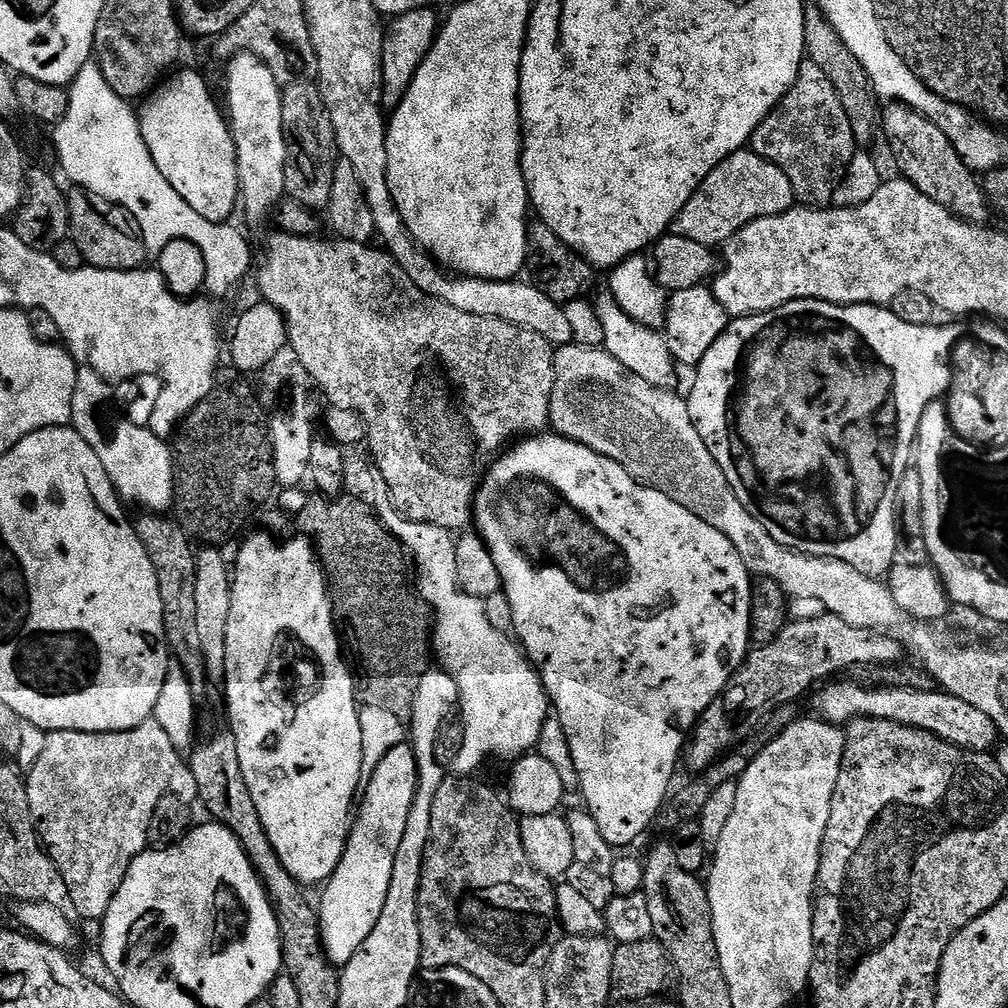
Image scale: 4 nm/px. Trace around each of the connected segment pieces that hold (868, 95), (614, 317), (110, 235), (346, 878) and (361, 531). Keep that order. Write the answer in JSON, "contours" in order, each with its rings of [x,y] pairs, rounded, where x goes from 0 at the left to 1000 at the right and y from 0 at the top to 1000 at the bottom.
{"contours":[[[[809,6],[799,7],[798,10],[798,50],[801,59],[806,60],[808,65],[813,65],[819,77],[823,77],[823,81],[827,81],[831,101],[835,101],[835,109],[839,109],[839,117],[843,117],[850,144],[861,145],[857,143],[865,139],[865,122],[868,124],[871,119],[870,100],[862,84],[861,74],[851,60],[843,54],[825,23],[818,18],[815,10]]],[[[606,292],[598,293],[590,295],[589,301],[593,319],[597,319],[599,348],[609,355],[613,355],[613,359],[617,359],[617,363],[621,363],[621,367],[625,367],[630,373],[637,375],[637,379],[645,379],[645,383],[650,385],[666,386],[668,384],[667,376],[671,373],[673,361],[668,357],[666,349],[662,345],[660,334],[652,326],[642,325],[629,319],[629,315],[625,315],[617,308],[617,304],[613,304],[613,300]]],[[[68,186],[67,234],[81,248],[81,256],[88,266],[128,270],[144,261],[143,238],[135,217],[124,206],[112,204],[98,196],[92,196],[81,187]]],[[[405,736],[391,740],[391,744],[387,744],[387,748],[379,752],[379,756],[375,756],[375,764],[371,764],[371,768],[364,775],[363,786],[365,782],[366,790],[356,795],[355,805],[345,827],[345,838],[339,847],[339,855],[320,878],[321,894],[315,897],[321,944],[334,958],[345,956],[347,950],[355,946],[359,935],[367,931],[367,923],[371,923],[371,919],[375,919],[375,911],[379,911],[379,899],[383,899],[383,887],[387,884],[387,867],[391,867],[391,847],[395,847],[395,835],[399,835],[399,826],[403,824],[403,812],[407,812],[407,800],[411,800],[414,776],[415,762],[411,756],[411,744]]],[[[344,490],[330,496],[307,495],[304,506],[297,508],[296,516],[302,527],[299,529],[310,537],[327,576],[329,605],[334,616],[339,617],[340,638],[346,648],[349,646],[353,650],[351,674],[354,695],[360,700],[379,700],[379,704],[395,708],[397,714],[408,715],[411,685],[415,685],[419,669],[427,662],[431,608],[407,582],[407,560],[401,541],[381,522],[368,502]]]]}

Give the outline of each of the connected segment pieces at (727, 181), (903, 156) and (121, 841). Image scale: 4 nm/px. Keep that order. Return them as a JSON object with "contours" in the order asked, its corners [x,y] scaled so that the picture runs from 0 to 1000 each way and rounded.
{"contours":[[[[735,149],[724,153],[720,161],[708,165],[704,173],[688,188],[685,200],[677,204],[666,224],[666,233],[685,236],[685,240],[696,240],[702,246],[721,242],[732,228],[736,228],[744,220],[752,216],[764,216],[782,210],[791,201],[788,185],[784,185],[784,177],[751,151]]],[[[882,102],[881,107],[873,115],[873,126],[877,131],[877,139],[893,166],[892,174],[904,181],[923,200],[931,200],[938,208],[942,208],[951,218],[959,222],[979,223],[982,203],[976,193],[975,182],[969,172],[962,170],[958,161],[946,149],[942,137],[927,121],[920,119],[914,111],[908,111],[897,103]]],[[[154,712],[120,726],[50,726],[43,732],[45,733],[44,739],[41,740],[40,747],[37,748],[36,755],[32,758],[32,763],[26,766],[32,814],[36,817],[36,826],[40,828],[44,844],[54,855],[58,867],[62,867],[62,875],[65,875],[65,883],[67,884],[65,893],[66,896],[71,896],[72,902],[70,901],[70,904],[72,906],[75,904],[83,913],[99,915],[109,903],[109,895],[113,891],[113,887],[117,887],[117,879],[121,879],[133,851],[137,851],[148,840],[147,824],[149,823],[149,812],[153,812],[153,804],[157,804],[160,796],[168,792],[180,794],[182,798],[188,800],[195,797],[196,787],[192,768],[185,757],[184,751],[183,754],[179,751],[182,750],[180,743],[175,742],[173,736],[169,736],[169,732],[165,732],[165,724],[161,724],[161,720],[157,720]]]]}

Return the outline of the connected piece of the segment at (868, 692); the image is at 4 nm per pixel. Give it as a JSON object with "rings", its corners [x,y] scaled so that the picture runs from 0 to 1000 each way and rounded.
{"rings":[[[829,677],[818,678],[805,691],[805,693],[807,692],[806,702],[810,705],[807,707],[819,718],[839,720],[844,714],[851,712],[871,712],[879,716],[891,716],[895,720],[919,724],[946,740],[957,742],[963,746],[983,747],[989,741],[990,727],[986,716],[982,716],[982,712],[978,712],[978,708],[974,708],[974,704],[962,700],[962,696],[954,696],[954,692],[946,692],[941,687],[871,683],[858,681],[856,678],[854,678],[855,680],[825,678]]]}

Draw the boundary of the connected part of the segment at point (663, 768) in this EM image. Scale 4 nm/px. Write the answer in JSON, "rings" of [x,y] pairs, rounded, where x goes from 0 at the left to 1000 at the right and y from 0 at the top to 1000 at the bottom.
{"rings":[[[533,431],[517,436],[515,439],[508,442],[513,442],[513,444],[505,443],[480,469],[476,482],[472,485],[470,524],[476,535],[480,537],[480,541],[484,544],[484,549],[490,554],[492,563],[496,566],[498,586],[500,592],[504,595],[504,603],[508,606],[507,626],[510,628],[511,634],[514,636],[520,650],[524,652],[528,662],[535,667],[536,676],[540,678],[540,687],[544,689],[545,699],[550,703],[551,713],[556,714],[558,716],[558,724],[562,724],[562,736],[565,736],[565,748],[569,748],[569,764],[575,773],[573,786],[579,789],[579,794],[583,797],[580,798],[581,804],[589,812],[589,815],[593,815],[593,823],[597,823],[597,831],[601,831],[601,835],[607,838],[608,842],[619,843],[615,841],[629,836],[643,820],[645,822],[648,820],[656,802],[659,801],[664,793],[665,785],[663,786],[663,781],[667,778],[667,769],[671,766],[671,758],[673,762],[677,754],[677,747],[681,741],[681,729],[679,730],[679,726],[686,727],[689,723],[690,715],[693,714],[695,708],[717,688],[719,683],[722,682],[722,678],[726,676],[726,670],[738,660],[738,655],[744,646],[746,633],[747,572],[744,570],[741,562],[736,558],[736,554],[732,554],[732,546],[728,546],[724,534],[720,534],[720,530],[716,530],[716,526],[708,526],[708,522],[704,522],[704,518],[696,518],[691,512],[685,510],[685,506],[681,506],[681,502],[673,502],[673,498],[669,498],[669,494],[661,494],[661,490],[657,490],[648,484],[642,484],[634,476],[630,476],[611,456],[601,454],[597,450],[593,450],[589,446],[585,446],[568,437],[563,437],[555,431],[544,432]]]}

